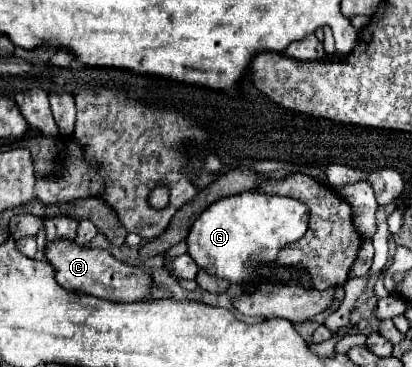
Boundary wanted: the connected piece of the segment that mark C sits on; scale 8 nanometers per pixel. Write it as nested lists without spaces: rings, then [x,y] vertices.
[[[56,239],[54,243],[44,247],[44,257],[54,267],[54,277],[58,285],[70,291],[82,291],[98,299],[120,301],[120,303],[142,301],[146,299],[146,291],[150,291],[152,277],[148,273],[144,273],[138,267],[128,267],[120,263],[104,249],[80,247],[76,243],[70,243],[68,239]]]

